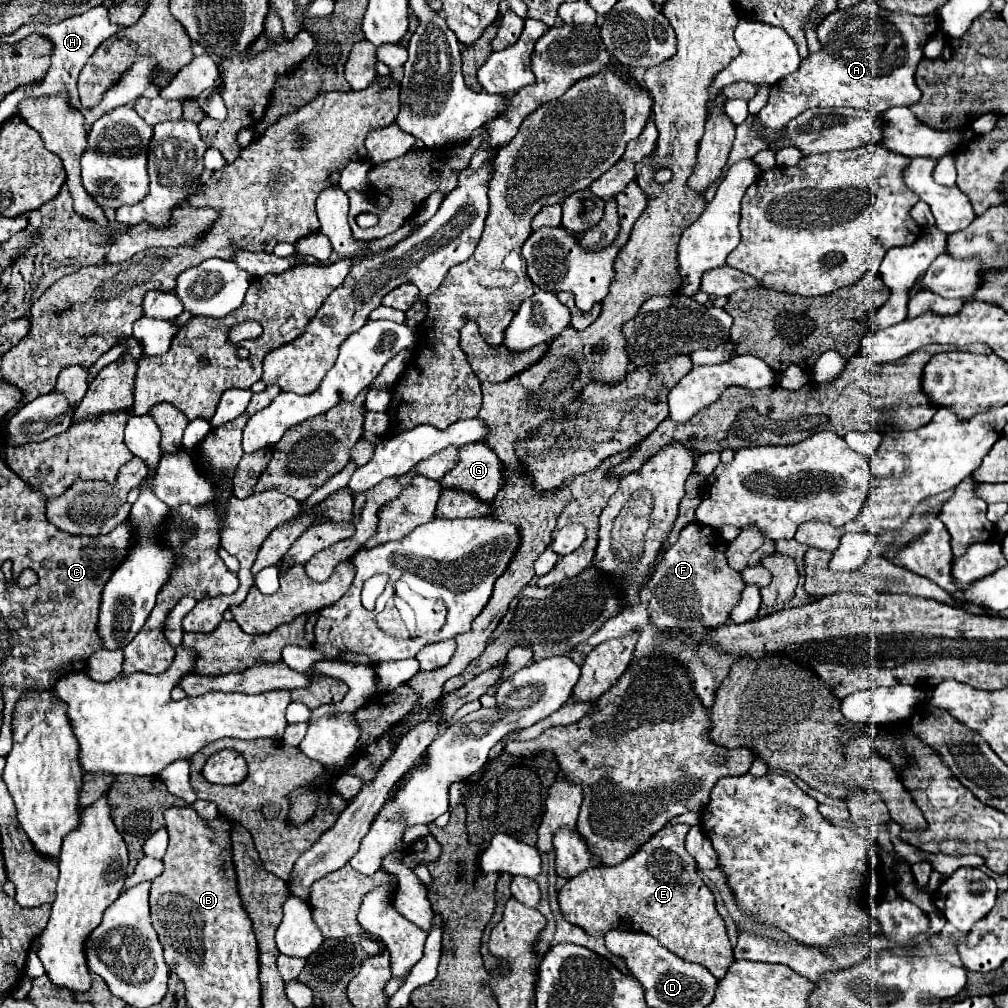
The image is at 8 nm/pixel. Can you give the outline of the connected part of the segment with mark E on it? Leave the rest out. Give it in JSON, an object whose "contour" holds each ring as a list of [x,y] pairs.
{"contour":[[[668,825],[660,829],[648,843],[644,843],[632,857],[614,867],[590,867],[576,877],[568,879],[560,889],[558,901],[566,921],[584,927],[588,933],[608,933],[610,929],[638,931],[648,933],[658,939],[668,951],[676,953],[684,961],[704,965],[716,979],[722,979],[734,961],[728,933],[720,913],[714,907],[714,895],[698,877],[696,861],[684,847],[684,837],[690,831],[690,825]]]}

